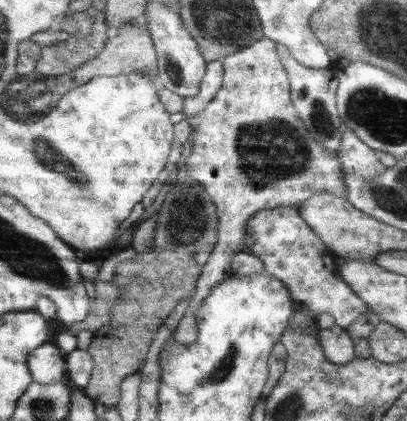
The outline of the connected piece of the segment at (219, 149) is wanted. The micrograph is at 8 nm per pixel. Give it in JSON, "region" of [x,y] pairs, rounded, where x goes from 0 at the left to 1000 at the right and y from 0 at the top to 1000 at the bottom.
{"region":[[[649,86],[641,95],[550,135],[545,159],[550,178],[533,223],[489,271],[457,276],[479,314],[474,354],[455,380],[459,413],[499,437],[504,458],[533,492],[538,546],[533,580],[494,639],[464,727],[418,800],[442,817],[474,817],[486,805],[484,774],[479,774],[482,741],[504,708],[518,698],[518,686],[538,670],[548,670],[570,644],[568,620],[582,601],[592,599],[597,551],[607,527],[622,518],[622,508],[690,489],[737,489],[779,458],[811,458],[853,473],[840,380],[830,361],[816,368],[796,354],[794,344],[774,337],[754,314],[747,290],[735,280],[713,230],[713,190],[688,145],[678,102]]]}

